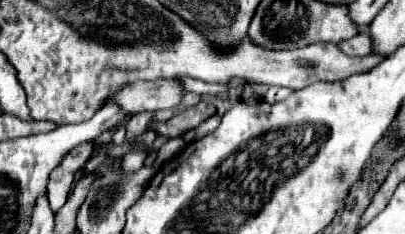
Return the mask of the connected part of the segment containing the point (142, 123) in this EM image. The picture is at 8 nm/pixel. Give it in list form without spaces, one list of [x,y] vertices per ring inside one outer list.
[[[148,111],[131,116],[126,122],[126,140],[130,141],[145,132],[152,117],[153,113]]]

